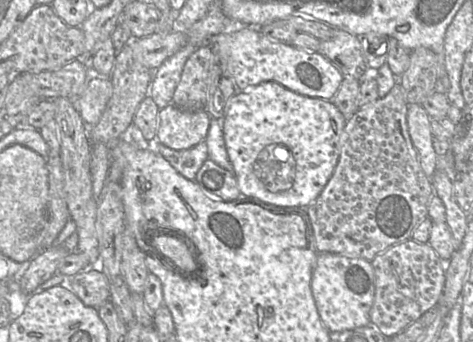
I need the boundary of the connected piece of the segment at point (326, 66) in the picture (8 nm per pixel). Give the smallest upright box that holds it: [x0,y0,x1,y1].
[208,26,344,102]

